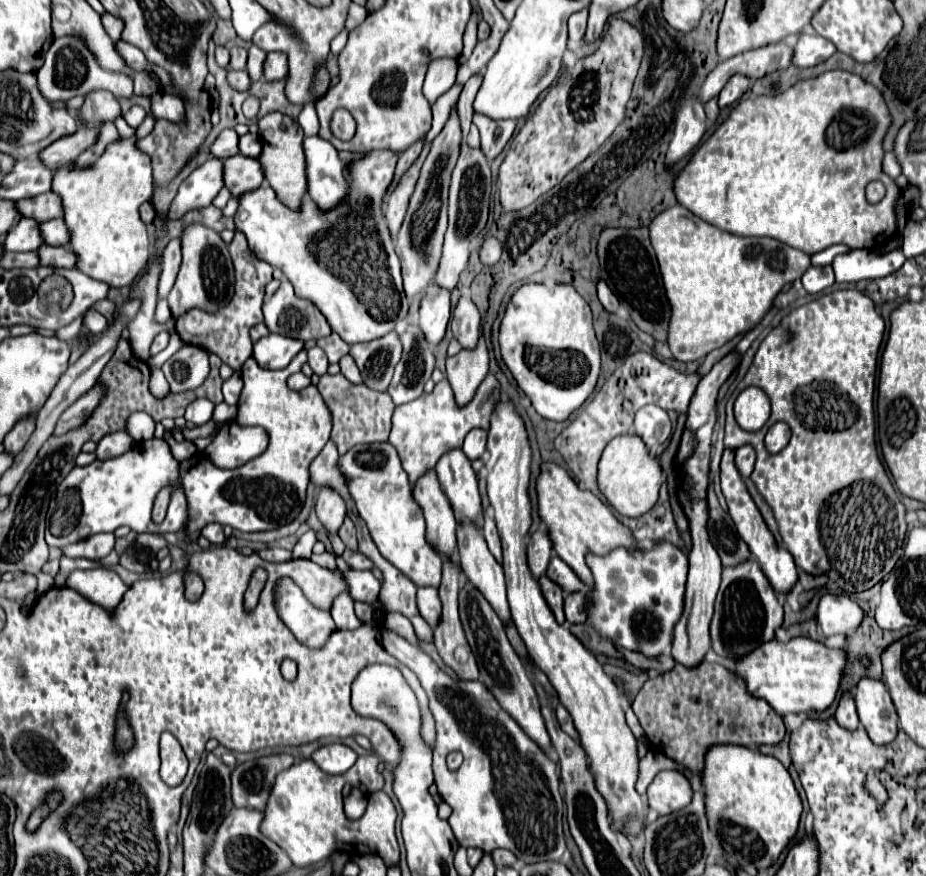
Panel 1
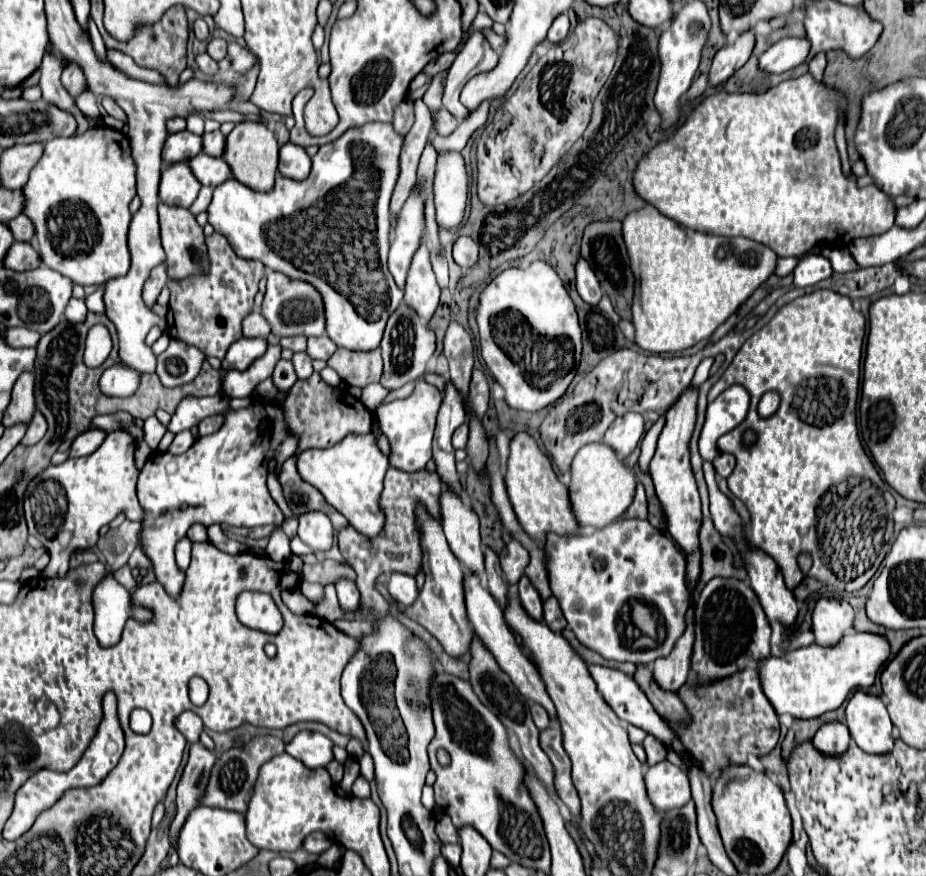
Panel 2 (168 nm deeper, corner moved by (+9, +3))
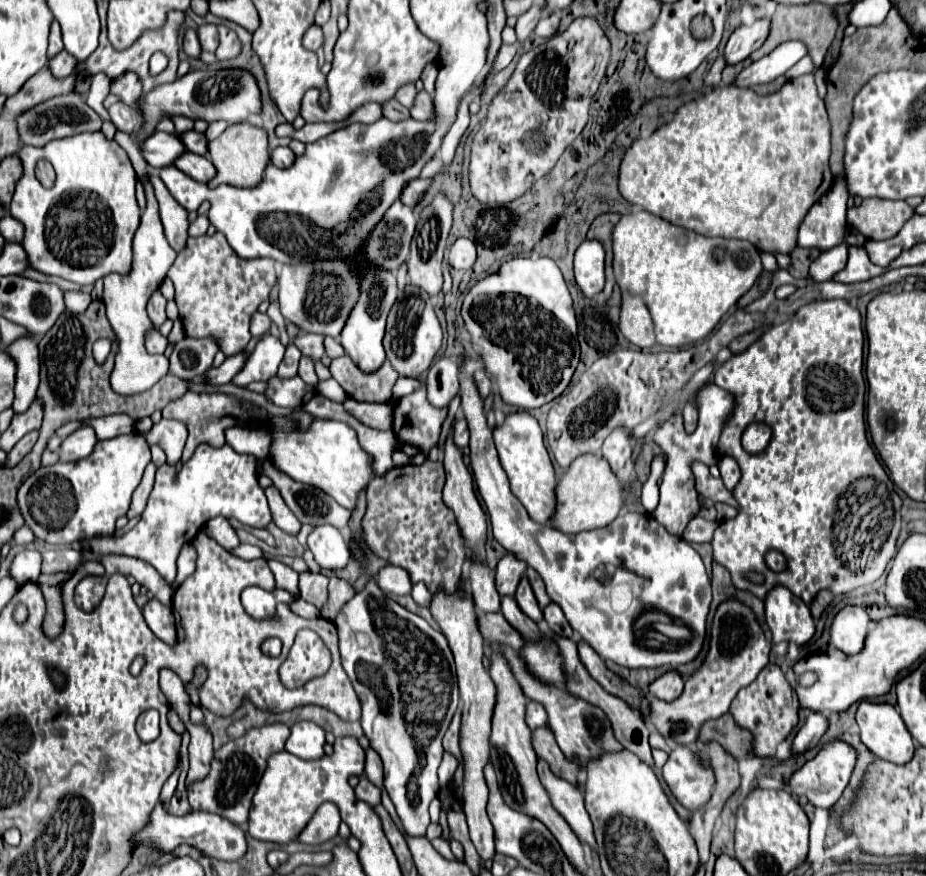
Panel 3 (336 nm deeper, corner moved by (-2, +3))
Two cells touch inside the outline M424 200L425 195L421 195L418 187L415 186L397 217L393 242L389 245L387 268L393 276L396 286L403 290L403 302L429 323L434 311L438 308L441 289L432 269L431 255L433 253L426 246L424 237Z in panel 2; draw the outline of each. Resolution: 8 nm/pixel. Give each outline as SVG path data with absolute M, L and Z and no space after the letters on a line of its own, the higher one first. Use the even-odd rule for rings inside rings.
M415 186L397 217L393 242L389 245L387 268L400 290L405 286L412 256L420 247L421 238L424 236L424 200L425 195L421 195Z
M423 236L420 247L412 256L403 288L403 302L414 309L427 323L438 308L441 291L432 269L432 254Z

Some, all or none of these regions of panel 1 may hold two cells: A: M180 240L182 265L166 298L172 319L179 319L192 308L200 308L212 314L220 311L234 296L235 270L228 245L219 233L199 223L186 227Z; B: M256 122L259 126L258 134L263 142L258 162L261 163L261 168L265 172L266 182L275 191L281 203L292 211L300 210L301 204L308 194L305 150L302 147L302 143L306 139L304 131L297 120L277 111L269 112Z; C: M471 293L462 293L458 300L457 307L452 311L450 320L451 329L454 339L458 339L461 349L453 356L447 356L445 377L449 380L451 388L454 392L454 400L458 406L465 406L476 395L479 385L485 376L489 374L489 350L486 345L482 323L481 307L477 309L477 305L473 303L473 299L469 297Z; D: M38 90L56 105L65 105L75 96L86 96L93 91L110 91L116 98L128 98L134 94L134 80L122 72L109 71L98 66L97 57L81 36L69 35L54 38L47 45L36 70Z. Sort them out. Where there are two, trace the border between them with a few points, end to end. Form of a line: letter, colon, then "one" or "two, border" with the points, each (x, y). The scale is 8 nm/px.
A: one
B: one
C: two, border (480, 327), (479, 338), (475, 345), (470, 349), (461, 348)
D: one

